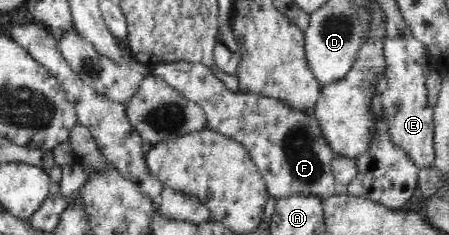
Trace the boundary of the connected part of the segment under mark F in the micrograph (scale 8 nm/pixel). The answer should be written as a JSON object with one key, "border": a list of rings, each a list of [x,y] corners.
{"border":[[[203,63],[159,64],[152,67],[152,74],[203,106],[211,121],[209,128],[233,137],[247,149],[263,175],[269,194],[278,199],[297,195],[317,195],[324,199],[339,193],[339,184],[332,173],[335,153],[322,138],[321,129],[311,113],[293,110],[279,100],[230,89]]]}

